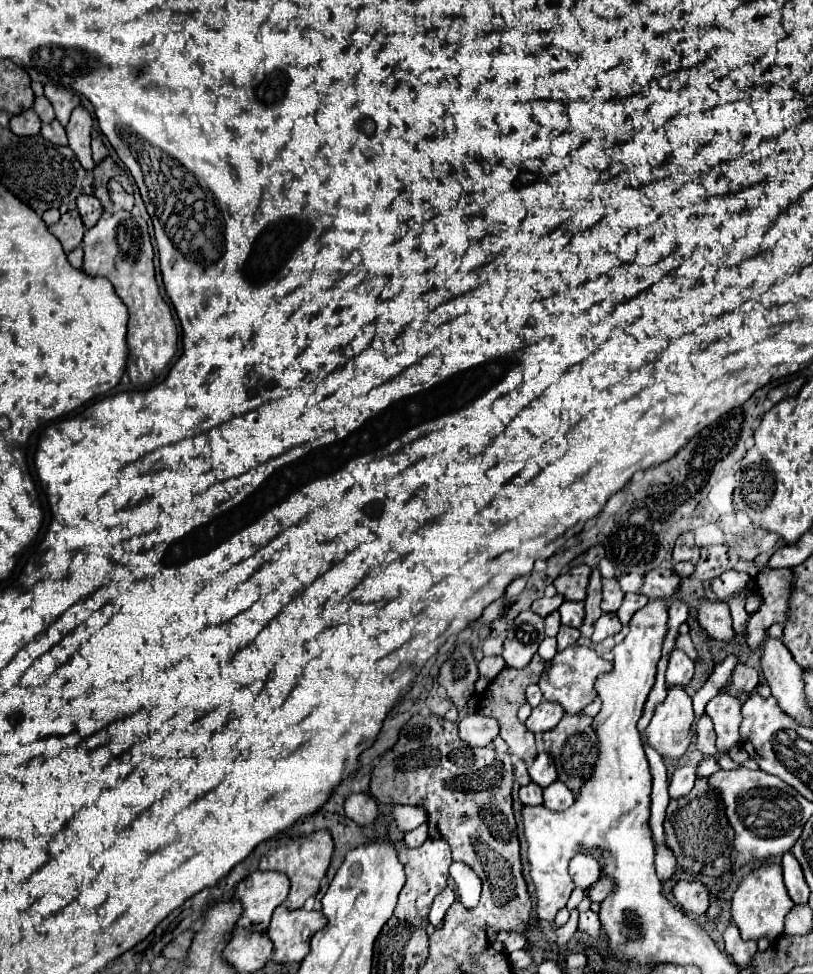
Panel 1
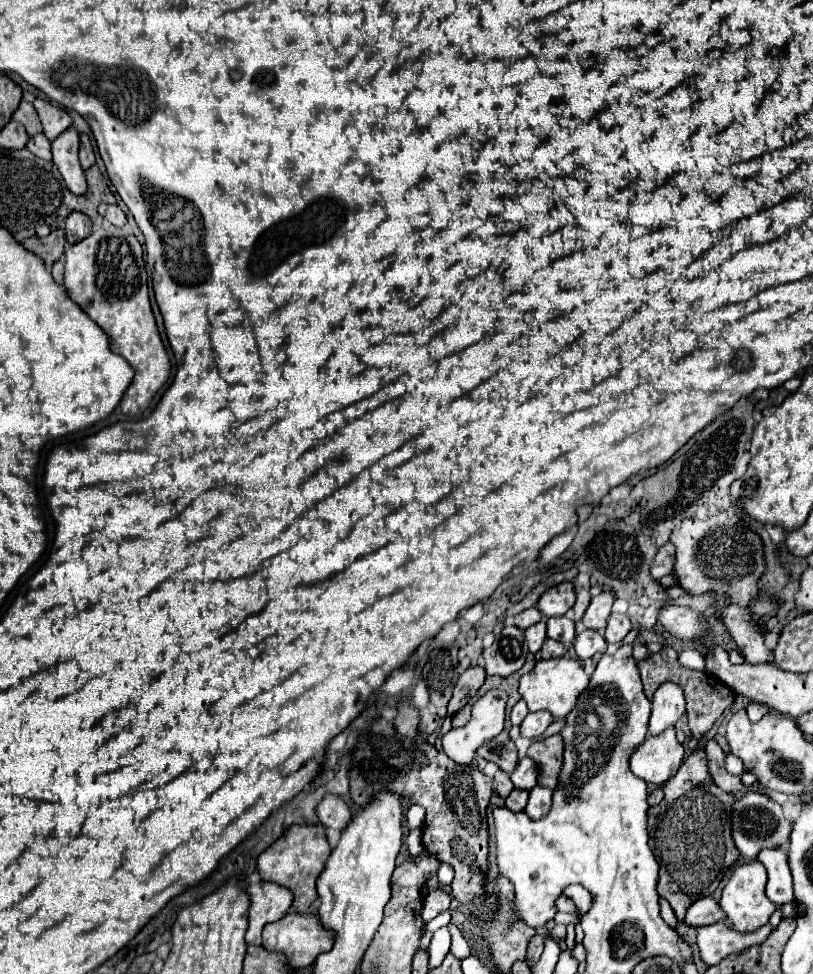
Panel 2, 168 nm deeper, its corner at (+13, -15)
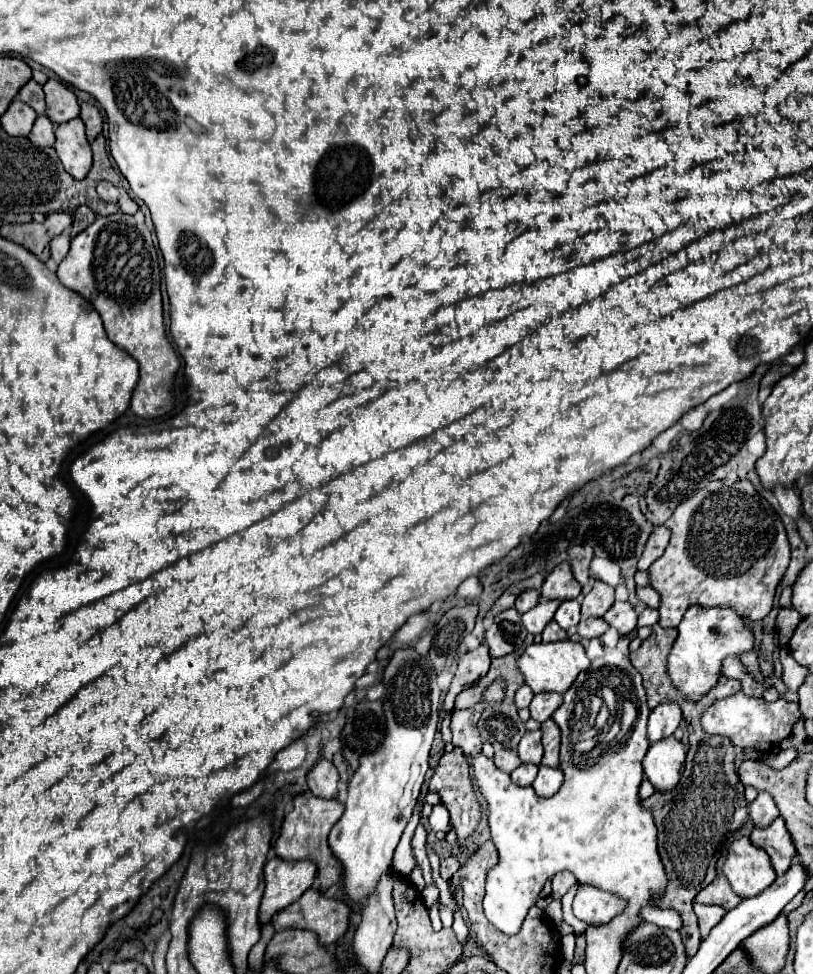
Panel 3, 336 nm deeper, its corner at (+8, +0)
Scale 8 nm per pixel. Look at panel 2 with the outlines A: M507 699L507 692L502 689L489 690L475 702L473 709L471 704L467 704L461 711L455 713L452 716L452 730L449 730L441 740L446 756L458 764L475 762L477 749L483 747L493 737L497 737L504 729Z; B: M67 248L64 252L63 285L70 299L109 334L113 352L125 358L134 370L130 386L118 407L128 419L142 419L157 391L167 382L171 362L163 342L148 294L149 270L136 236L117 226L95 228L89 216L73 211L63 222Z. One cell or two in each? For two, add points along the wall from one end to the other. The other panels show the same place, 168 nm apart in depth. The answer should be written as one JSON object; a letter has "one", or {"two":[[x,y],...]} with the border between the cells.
{"A":{"two":[[472,709],[469,719],[462,726],[452,729]]},"B":{"two":[[92,229],[84,238],[67,246]]}}

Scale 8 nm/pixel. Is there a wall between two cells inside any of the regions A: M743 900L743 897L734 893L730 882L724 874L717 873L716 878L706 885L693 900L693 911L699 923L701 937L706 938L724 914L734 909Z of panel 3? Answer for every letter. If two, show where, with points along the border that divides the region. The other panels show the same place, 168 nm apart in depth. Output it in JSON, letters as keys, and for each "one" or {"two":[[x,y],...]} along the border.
{"A":{"two":[[694,900],[703,904],[717,904],[726,911]]}}

